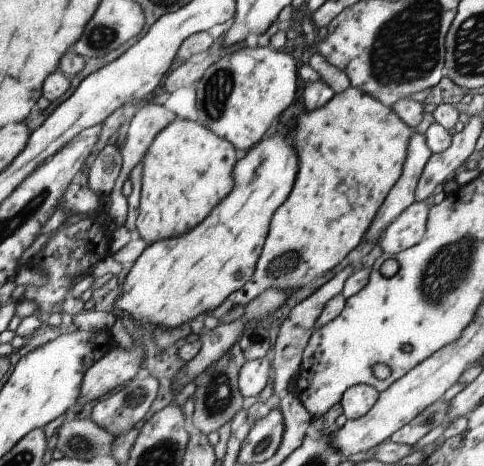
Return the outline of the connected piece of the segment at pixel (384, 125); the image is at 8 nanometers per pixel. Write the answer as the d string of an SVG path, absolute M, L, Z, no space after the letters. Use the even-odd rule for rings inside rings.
M350 86L334 94L322 108L300 116L294 132L294 148L300 154L296 182L286 202L272 214L270 228L250 280L230 295L233 304L244 306L266 288L293 293L302 286L308 286L316 276L334 268L350 250L356 248L388 191L400 178L412 131L413 128L406 126L391 107Z

